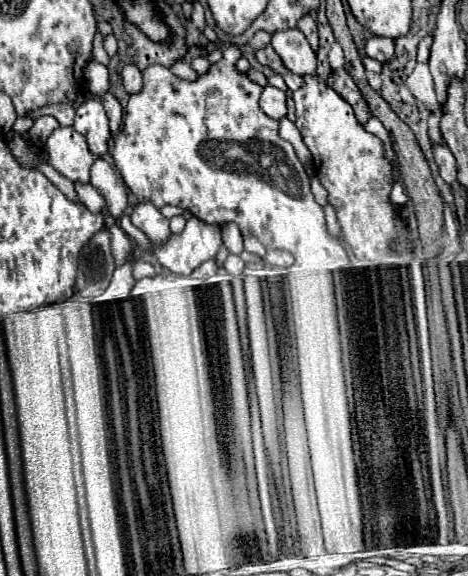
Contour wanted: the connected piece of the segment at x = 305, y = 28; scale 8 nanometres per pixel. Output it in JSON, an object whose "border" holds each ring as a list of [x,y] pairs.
{"border":[[[303,16],[303,18],[297,22],[297,28],[305,34],[305,38],[307,38],[309,44],[311,44],[311,48],[317,52],[317,48],[319,48],[319,36],[317,36],[317,24],[315,24],[315,20],[313,20],[311,16]]]}

